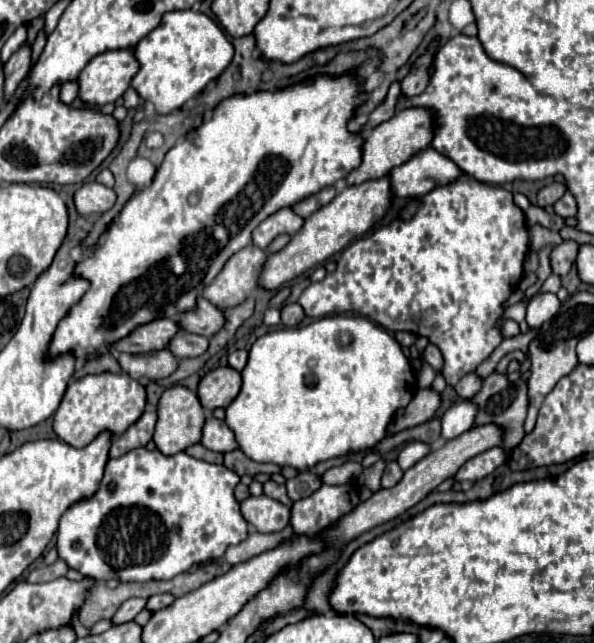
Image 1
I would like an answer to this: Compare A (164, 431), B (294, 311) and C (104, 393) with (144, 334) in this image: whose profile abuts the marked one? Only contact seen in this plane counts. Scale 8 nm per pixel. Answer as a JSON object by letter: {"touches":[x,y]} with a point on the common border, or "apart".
{"A":"apart","B":"apart","C":"apart"}

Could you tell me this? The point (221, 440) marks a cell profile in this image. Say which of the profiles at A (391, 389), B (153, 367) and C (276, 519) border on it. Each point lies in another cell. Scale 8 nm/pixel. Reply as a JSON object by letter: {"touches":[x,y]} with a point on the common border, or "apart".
{"A":{"touches":[233,432]},"B":"apart","C":"apart"}

